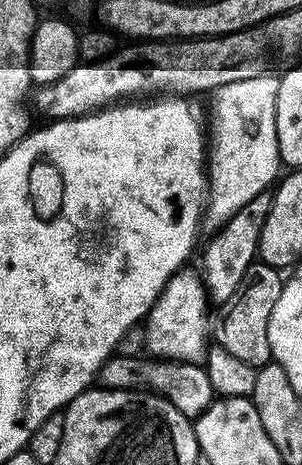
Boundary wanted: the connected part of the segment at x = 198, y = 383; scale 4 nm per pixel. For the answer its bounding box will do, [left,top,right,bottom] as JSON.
[98,355,214,419]

